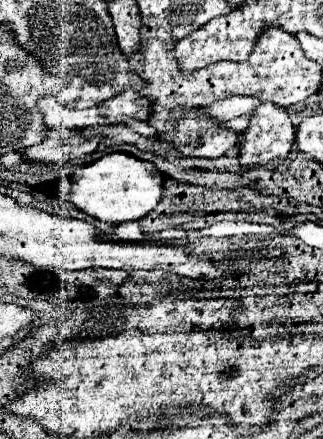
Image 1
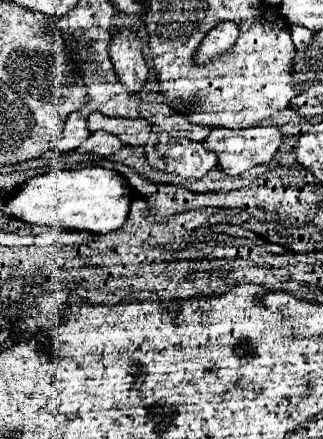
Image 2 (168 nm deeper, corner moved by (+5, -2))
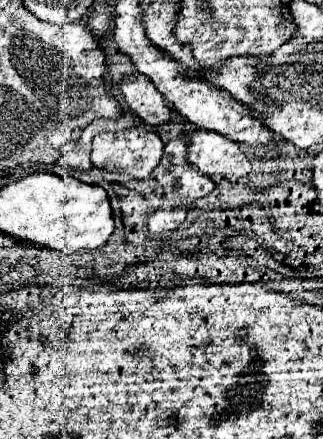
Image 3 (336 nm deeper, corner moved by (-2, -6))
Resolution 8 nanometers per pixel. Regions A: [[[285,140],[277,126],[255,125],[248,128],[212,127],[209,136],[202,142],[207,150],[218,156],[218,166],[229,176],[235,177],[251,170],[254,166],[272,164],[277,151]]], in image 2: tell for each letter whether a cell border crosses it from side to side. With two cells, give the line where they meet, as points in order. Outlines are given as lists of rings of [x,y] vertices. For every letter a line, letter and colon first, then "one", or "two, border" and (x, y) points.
A: one

